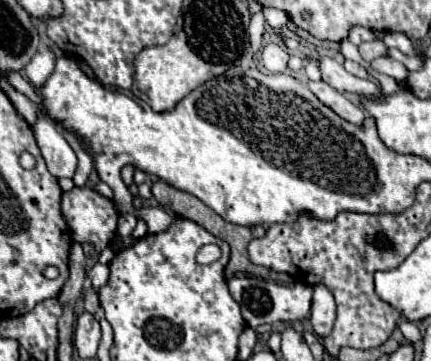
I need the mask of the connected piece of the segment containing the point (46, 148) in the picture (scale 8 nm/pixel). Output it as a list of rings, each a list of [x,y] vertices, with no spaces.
[[[37,122],[33,126],[35,140],[41,148],[41,156],[47,162],[47,170],[55,178],[73,178],[77,168],[77,156],[63,132],[53,122]]]

